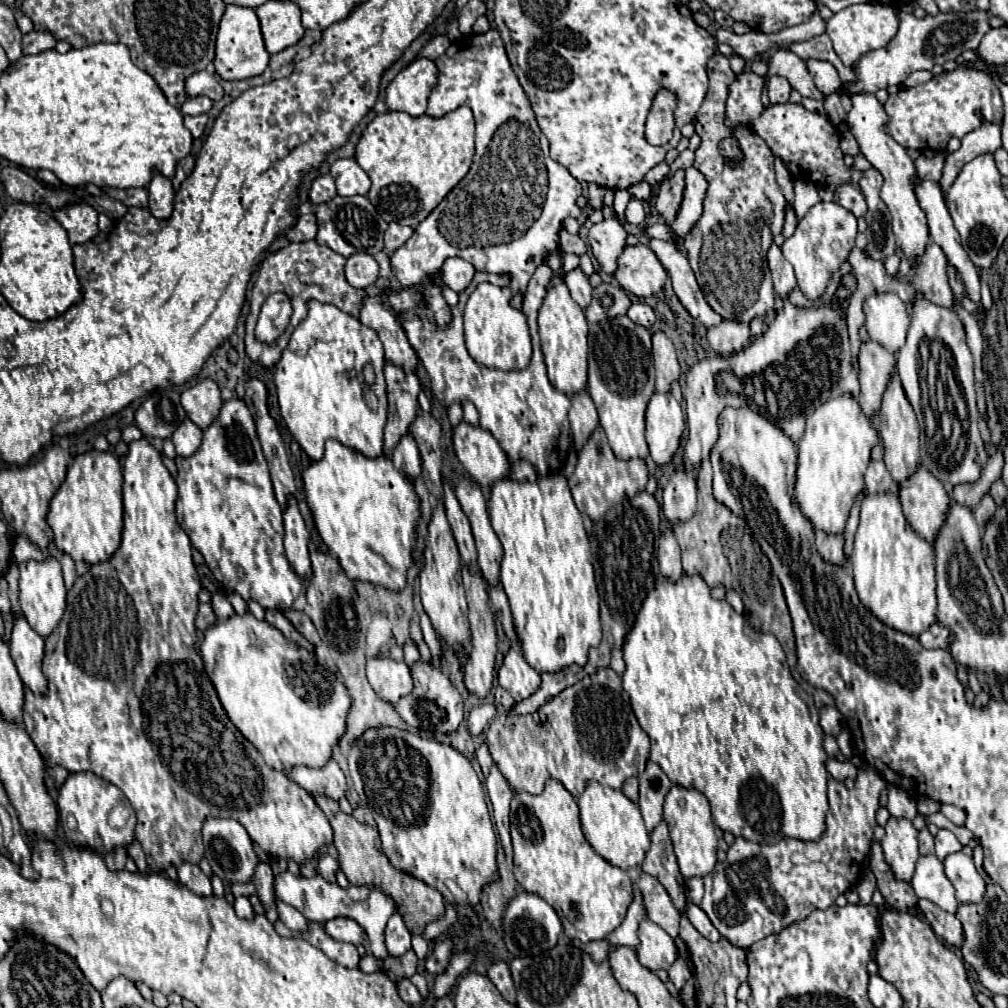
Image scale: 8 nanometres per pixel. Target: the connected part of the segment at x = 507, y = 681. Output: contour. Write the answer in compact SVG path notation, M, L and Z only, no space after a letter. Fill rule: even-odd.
M511 646L507 652L503 666L499 668L497 676L499 684L515 698L515 702L521 702L535 694L541 686L541 676L535 672L523 658L521 650L517 646Z

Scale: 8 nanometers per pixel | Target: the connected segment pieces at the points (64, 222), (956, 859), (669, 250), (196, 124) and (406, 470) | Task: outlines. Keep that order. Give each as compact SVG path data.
M87 204L69 206L63 212L51 212L51 214L67 230L71 246L87 244L99 234L97 212Z
M955 852L943 860L945 874L955 888L959 902L981 902L985 894L985 882L973 866L973 858L963 852Z
M655 238L649 240L649 248L655 252L659 262L669 272L677 298L689 310L689 314L695 318L695 322L699 322L707 328L719 324L723 318L719 314L715 314L709 308L709 304L705 302L701 288L695 280L695 274L691 272L691 266L687 262L687 256L673 242L663 242L663 240L655 240Z
M199 114L199 116L185 116L185 128L191 132L193 138L199 138L205 132L205 124L207 124L207 114Z
M409 434L401 436L399 444L395 446L395 450L393 450L393 464L395 464L395 468L401 474L405 474L409 478L415 478L421 472L419 450L417 450L415 440Z

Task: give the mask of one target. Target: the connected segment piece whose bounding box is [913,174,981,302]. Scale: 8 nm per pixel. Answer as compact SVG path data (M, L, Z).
M919 174L915 176L913 186L915 186L915 196L917 196L917 200L919 200L919 206L923 208L925 216L927 216L927 226L929 226L931 240L933 240L935 244L939 244L939 246L943 248L943 252L947 254L949 262L951 262L955 268L959 268L959 272L961 272L961 276L963 276L963 282L965 282L965 294L967 294L971 300L979 302L979 298L981 298L981 296L979 296L979 272L977 272L977 268L971 264L971 260L967 258L967 254L963 252L963 248L961 248L961 244L959 244L959 234L957 234L957 230L955 230L955 226L953 226L953 220L951 220L949 212L947 212L945 198L943 198L943 190L939 188L939 184L937 184L935 180L921 178Z

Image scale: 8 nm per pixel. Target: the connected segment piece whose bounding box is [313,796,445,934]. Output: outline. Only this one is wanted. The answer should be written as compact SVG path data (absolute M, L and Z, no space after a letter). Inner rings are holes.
M313 796L313 800L317 802L317 806L323 810L323 814L327 816L331 828L333 828L333 844L339 852L339 866L345 872L347 880L351 884L367 884L367 886L377 886L383 892L387 892L389 896L393 896L393 900L399 906L399 914L403 914L403 920L409 928L409 932L413 934L421 934L423 926L431 920L437 920L445 914L445 906L443 906L443 896L427 886L421 880L415 880L411 874L397 870L395 866L391 866L391 862L387 860L387 856L381 852L381 842L379 842L379 834L373 826L369 824L361 824L357 822L353 816L341 812L339 804L327 796Z

